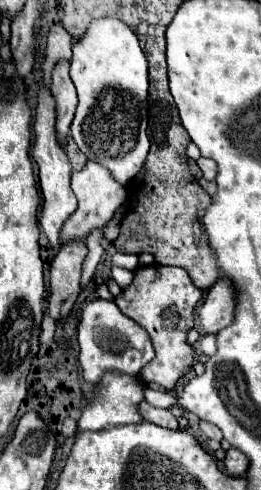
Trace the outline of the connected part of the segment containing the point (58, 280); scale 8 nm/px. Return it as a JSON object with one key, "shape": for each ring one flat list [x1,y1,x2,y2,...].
{"shape":[[79,240,73,244,61,246,57,256,51,262,51,294,47,300,47,316,55,322,67,318,73,310,73,304,79,296,79,278,81,278,81,264,85,260,87,246]]}

